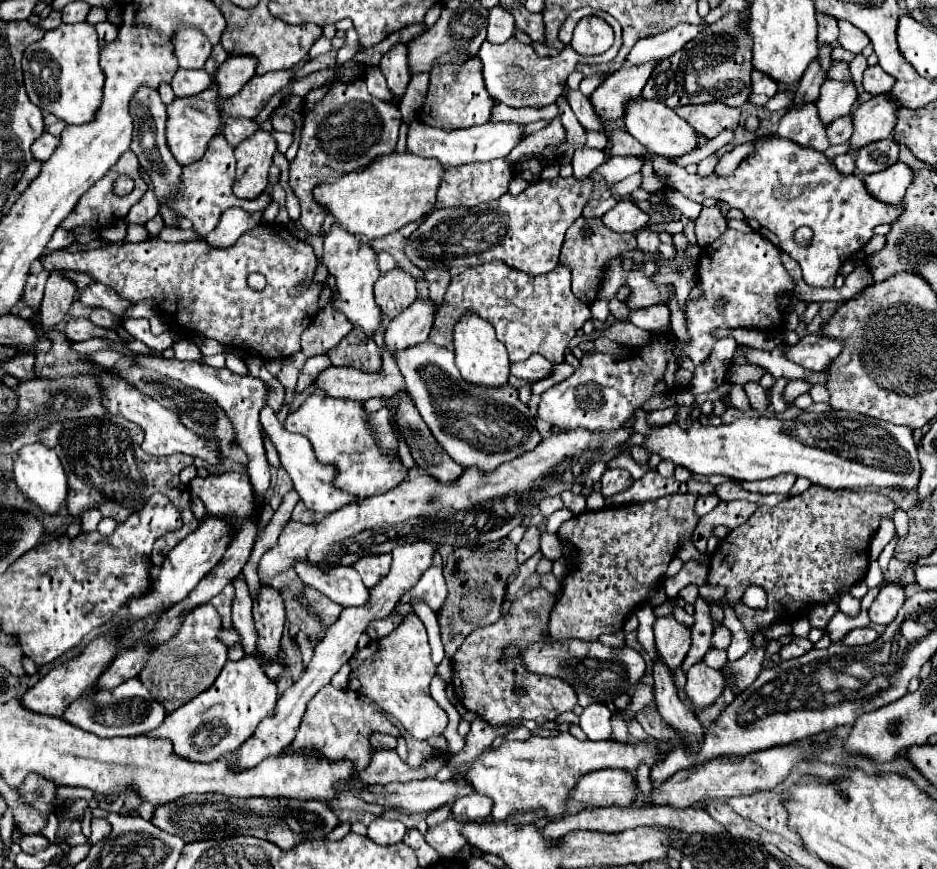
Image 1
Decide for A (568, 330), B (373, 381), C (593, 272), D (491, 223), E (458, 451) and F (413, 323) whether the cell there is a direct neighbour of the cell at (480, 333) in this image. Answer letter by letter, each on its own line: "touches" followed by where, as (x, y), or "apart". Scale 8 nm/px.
A: touches (490, 324)
B: apart
C: apart
D: apart
E: touches (469, 382)
F: apart

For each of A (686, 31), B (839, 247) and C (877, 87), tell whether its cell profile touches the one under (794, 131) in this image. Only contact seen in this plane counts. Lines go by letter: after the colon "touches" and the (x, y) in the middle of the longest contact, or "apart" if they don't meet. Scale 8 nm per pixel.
A: apart
B: touches (798, 143)
C: apart

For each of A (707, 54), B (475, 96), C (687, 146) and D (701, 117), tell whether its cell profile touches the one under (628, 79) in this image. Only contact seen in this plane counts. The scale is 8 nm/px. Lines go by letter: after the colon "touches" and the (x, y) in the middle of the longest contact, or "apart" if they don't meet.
A: touches (648, 78)
B: apart
C: touches (627, 104)
D: apart

